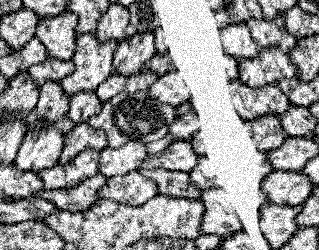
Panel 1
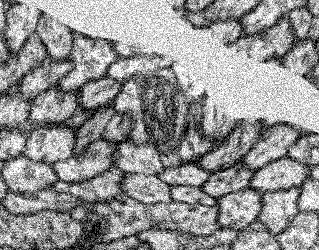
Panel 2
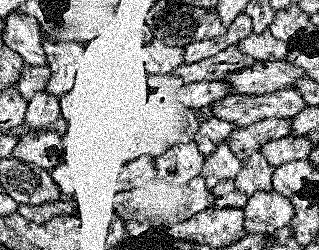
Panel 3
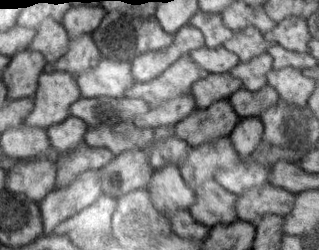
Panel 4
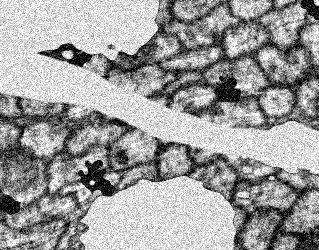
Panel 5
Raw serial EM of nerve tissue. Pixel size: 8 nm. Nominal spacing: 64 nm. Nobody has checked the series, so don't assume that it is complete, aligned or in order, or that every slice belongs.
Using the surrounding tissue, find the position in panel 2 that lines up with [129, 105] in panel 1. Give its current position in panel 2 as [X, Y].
[154, 79]

